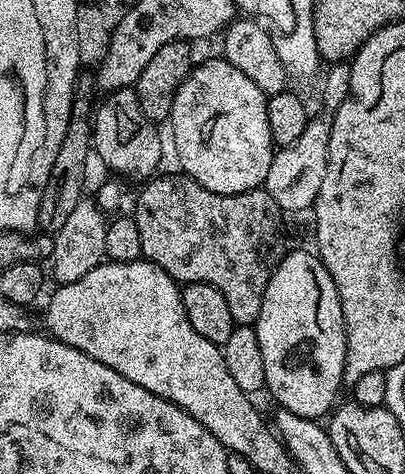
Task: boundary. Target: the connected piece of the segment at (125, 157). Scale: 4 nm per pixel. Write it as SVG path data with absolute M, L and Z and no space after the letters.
M133 87L118 88L105 99L99 108L97 105L92 116L92 148L96 156L112 171L119 172L114 173L119 177L142 181L153 177L159 171L158 163L162 160L162 140L154 129L157 128L155 121L149 120L140 110L140 98Z

